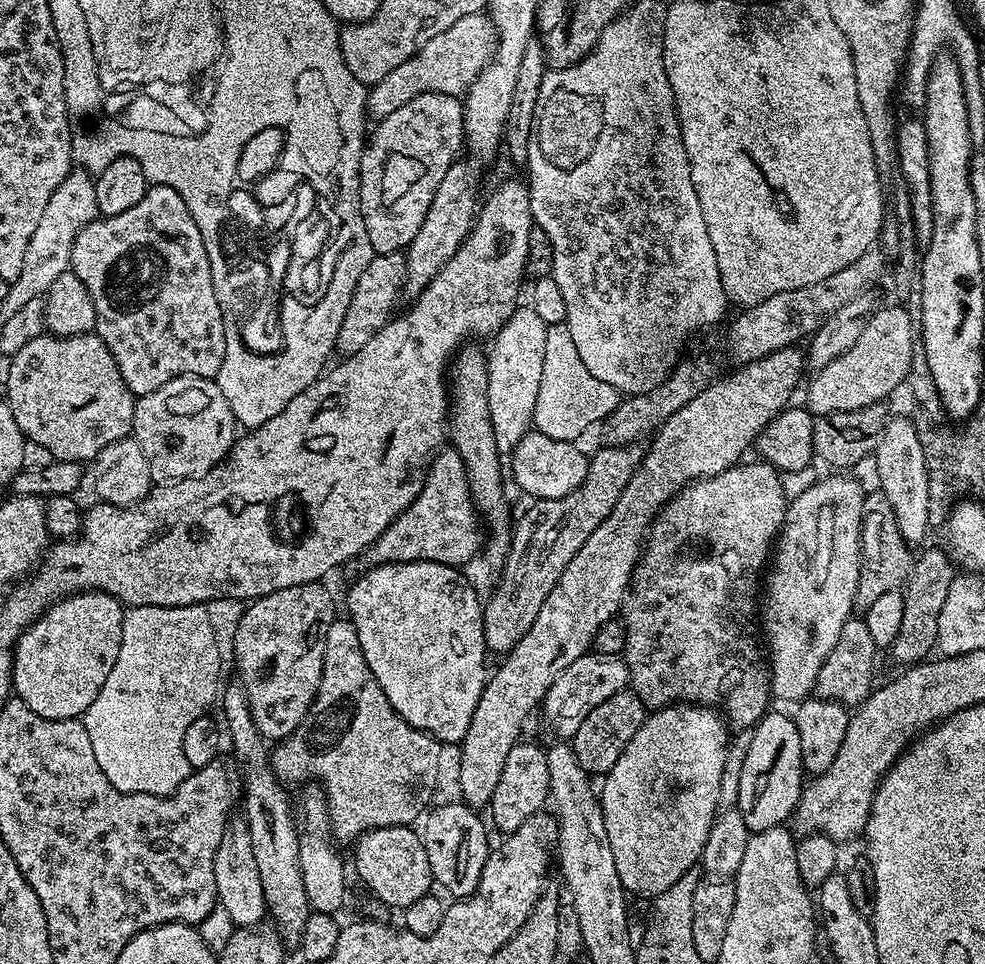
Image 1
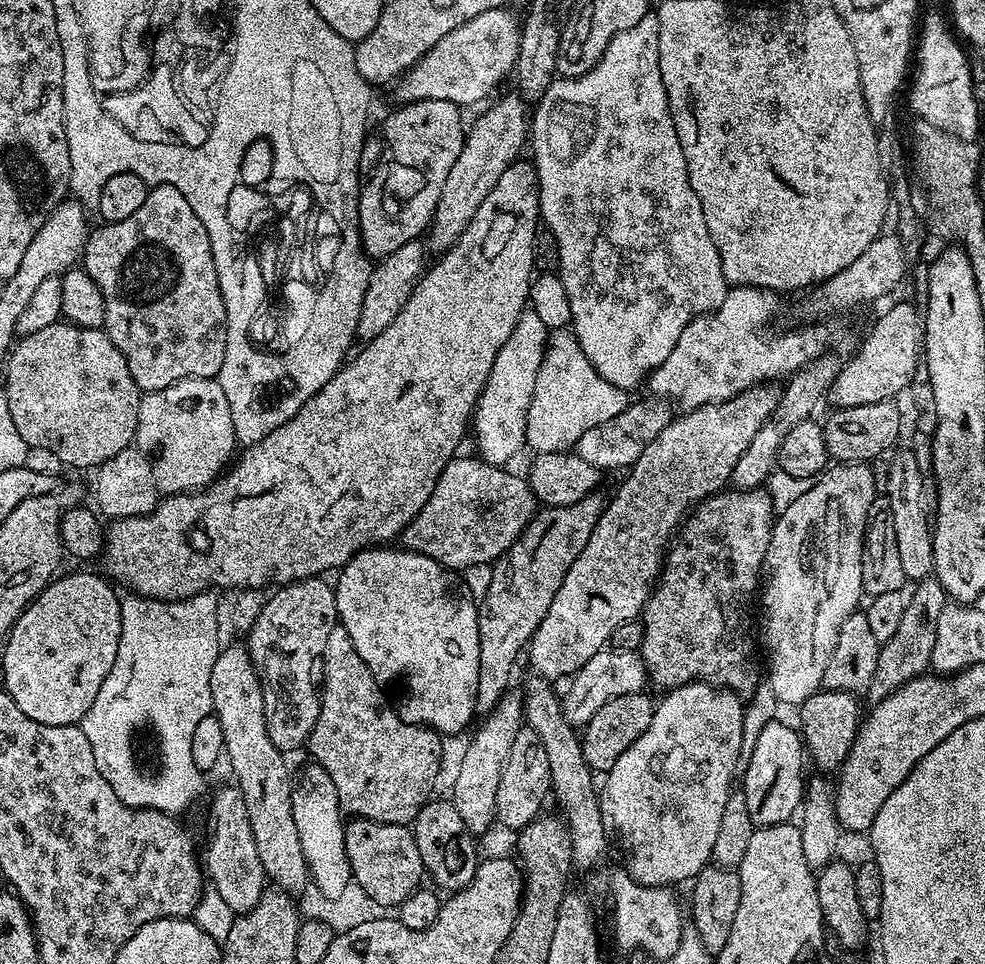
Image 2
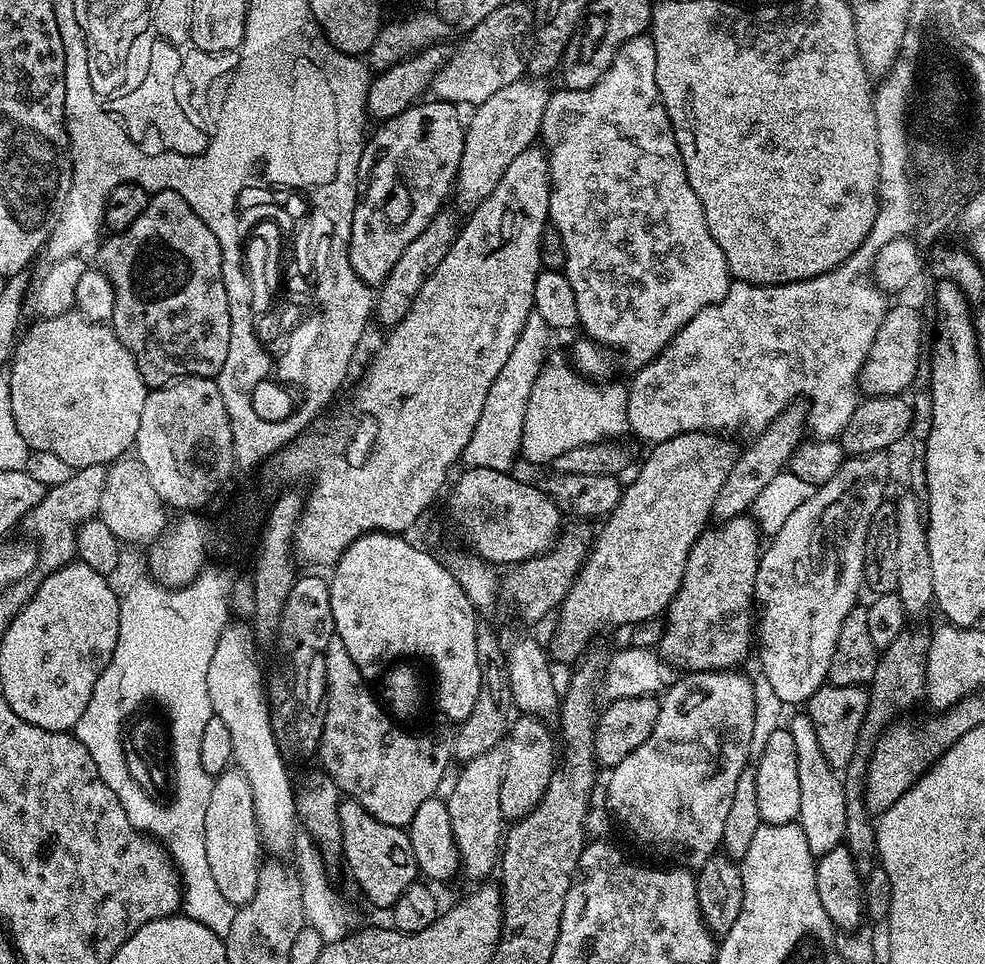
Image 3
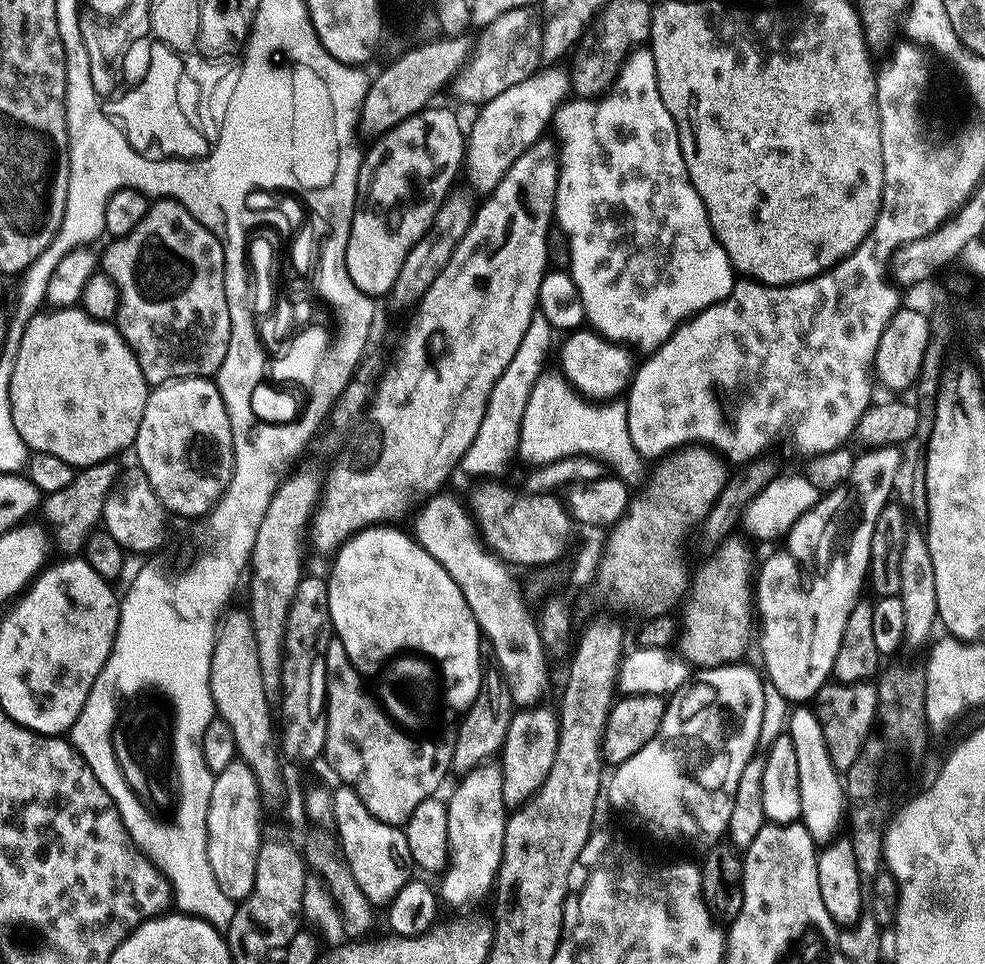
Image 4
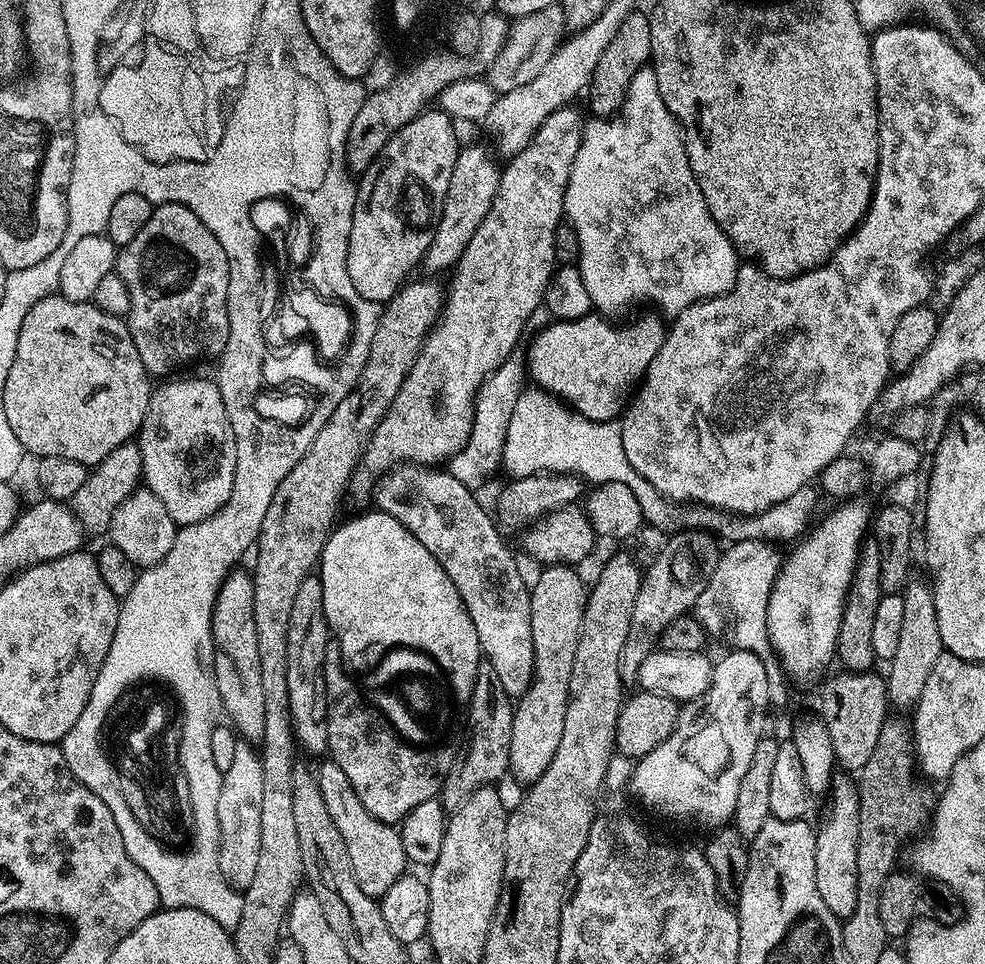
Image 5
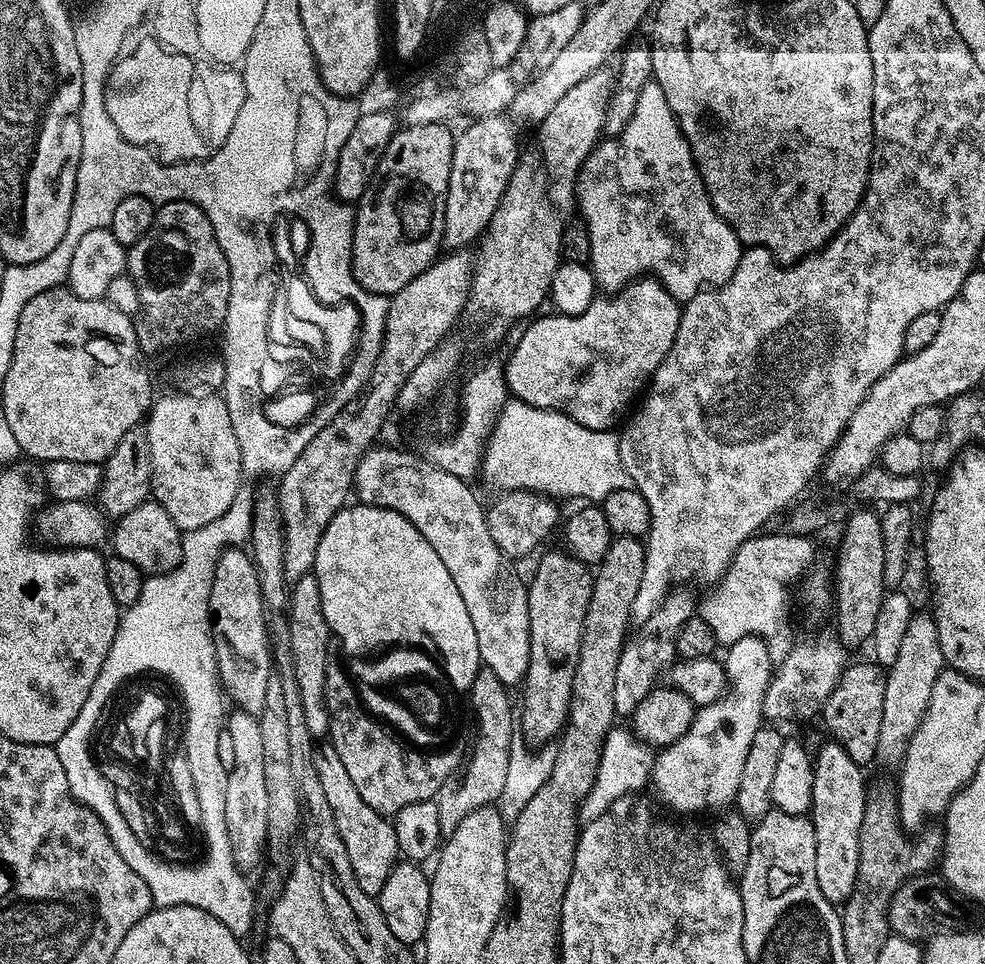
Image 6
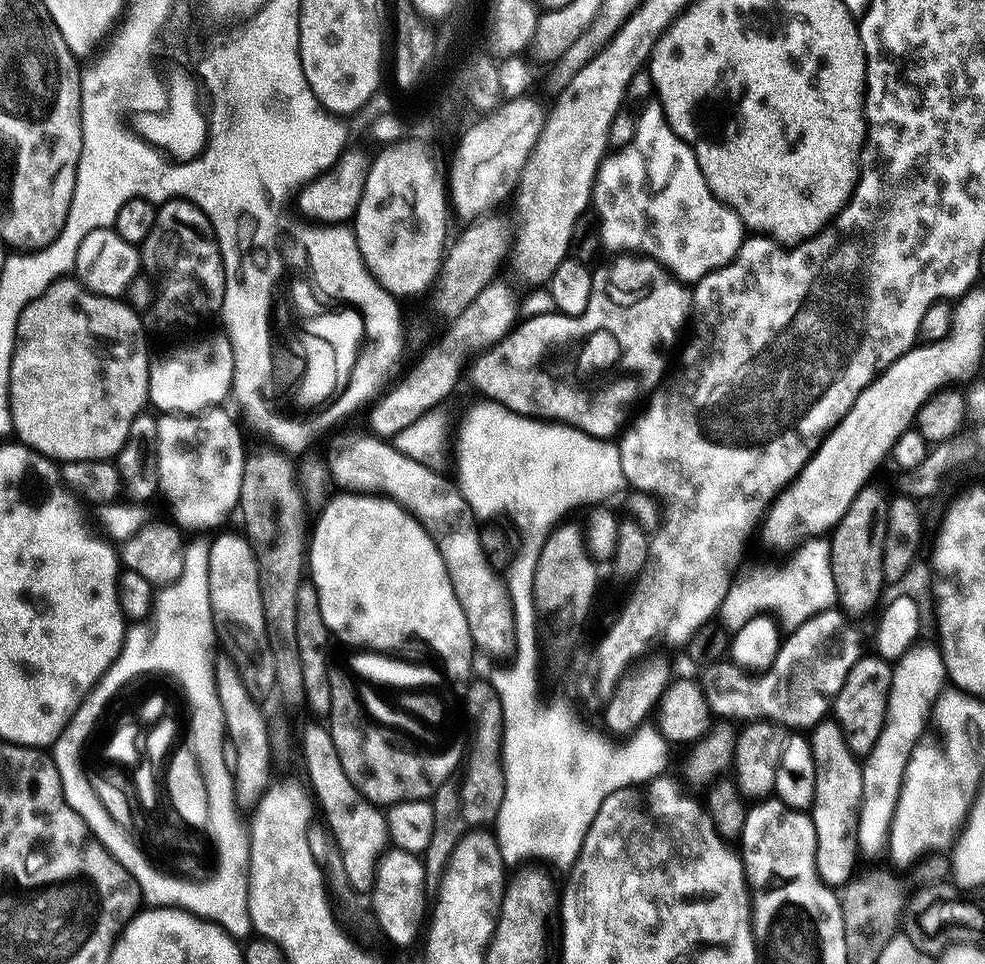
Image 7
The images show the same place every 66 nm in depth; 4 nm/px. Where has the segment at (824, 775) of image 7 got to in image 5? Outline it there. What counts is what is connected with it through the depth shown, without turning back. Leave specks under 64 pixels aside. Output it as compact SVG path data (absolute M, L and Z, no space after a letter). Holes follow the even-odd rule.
M848 774L833 775L831 788L826 793L828 800L828 809L824 812L824 821L818 824L816 828L816 849L814 850L814 882L818 882L818 894L822 898L822 902L826 902L827 908L830 909L830 914L834 914L837 920L843 922L850 918L850 914L854 914L854 906L858 906L858 790L856 789L855 779Z

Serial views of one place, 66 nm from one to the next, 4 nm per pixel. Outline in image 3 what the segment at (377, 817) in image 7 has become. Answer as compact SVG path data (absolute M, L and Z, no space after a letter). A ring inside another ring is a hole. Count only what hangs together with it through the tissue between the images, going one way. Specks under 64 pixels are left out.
M341 799L338 806L341 822L342 860L348 863L360 892L372 908L391 908L407 888L417 883L418 869L414 846L410 846L407 831L386 822L378 822L357 800Z

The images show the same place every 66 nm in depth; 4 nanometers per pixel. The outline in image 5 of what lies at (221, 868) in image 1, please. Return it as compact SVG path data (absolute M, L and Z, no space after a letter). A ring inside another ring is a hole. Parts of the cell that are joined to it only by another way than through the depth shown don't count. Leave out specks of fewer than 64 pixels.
M241 742L234 749L230 770L221 775L218 824L222 874L238 890L246 890L250 882L254 882L254 873L258 867L258 846L262 838L262 762L259 751L251 743Z

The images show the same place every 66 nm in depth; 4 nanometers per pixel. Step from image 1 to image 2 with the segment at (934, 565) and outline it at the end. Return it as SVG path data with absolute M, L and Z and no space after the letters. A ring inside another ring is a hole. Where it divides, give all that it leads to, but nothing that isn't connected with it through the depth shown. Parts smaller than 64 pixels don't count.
M935 578L919 581L916 588L904 601L904 609L898 618L898 630L890 634L888 640L880 645L878 667L874 670L874 682L870 682L866 696L875 702L886 698L895 688L925 675L931 669L934 654L934 638L938 638L938 618L949 603L950 597Z

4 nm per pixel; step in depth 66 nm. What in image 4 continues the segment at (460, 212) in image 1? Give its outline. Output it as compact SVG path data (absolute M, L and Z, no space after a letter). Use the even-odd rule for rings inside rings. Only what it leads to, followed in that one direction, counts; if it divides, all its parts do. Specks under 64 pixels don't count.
M544 66L526 82L518 82L518 86L510 86L510 90L502 90L498 98L485 100L476 121L466 132L466 172L476 182L479 193L493 192L502 182L506 170L514 166L518 158L534 142L545 135L544 127L553 123L556 110L569 99L572 78L569 69L564 66Z

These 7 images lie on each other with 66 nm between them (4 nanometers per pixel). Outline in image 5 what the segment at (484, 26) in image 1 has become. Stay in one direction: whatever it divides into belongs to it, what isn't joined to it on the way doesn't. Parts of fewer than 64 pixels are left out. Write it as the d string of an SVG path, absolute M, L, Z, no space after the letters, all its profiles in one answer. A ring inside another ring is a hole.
M559 3L546 6L546 10L538 10L538 14L526 14L522 18L511 21L508 37L494 62L490 66L490 83L496 93L518 90L518 86L526 86L554 58L566 36L564 9Z

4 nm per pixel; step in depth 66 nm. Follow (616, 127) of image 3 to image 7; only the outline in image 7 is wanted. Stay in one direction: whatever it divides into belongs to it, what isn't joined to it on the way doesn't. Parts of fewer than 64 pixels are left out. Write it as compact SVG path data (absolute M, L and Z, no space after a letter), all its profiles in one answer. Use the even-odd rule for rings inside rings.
M659 102L645 103L636 117L632 141L625 148L609 151L600 161L591 207L600 225L600 243L607 251L609 248L612 254L639 254L656 260L681 282L698 281L726 266L746 239L744 225L706 186L692 145L678 138Z

